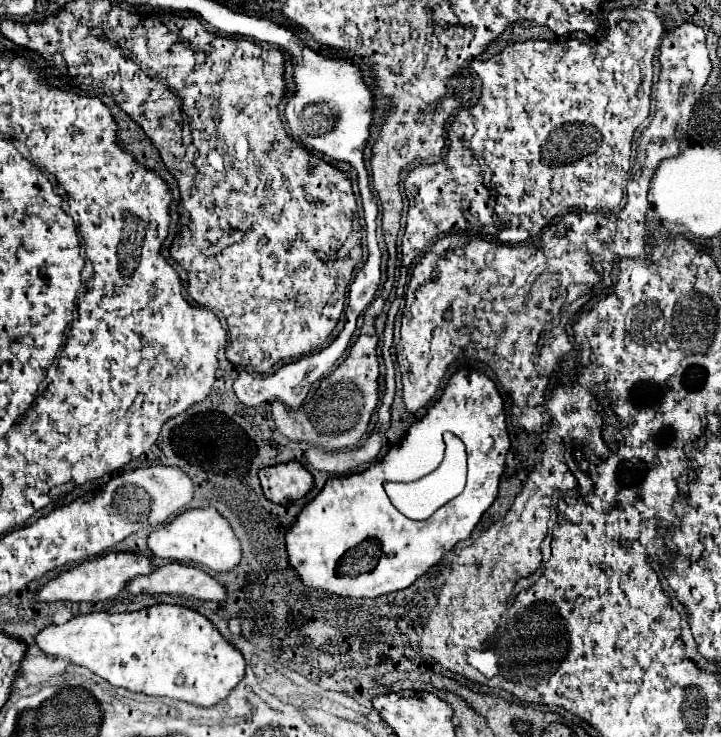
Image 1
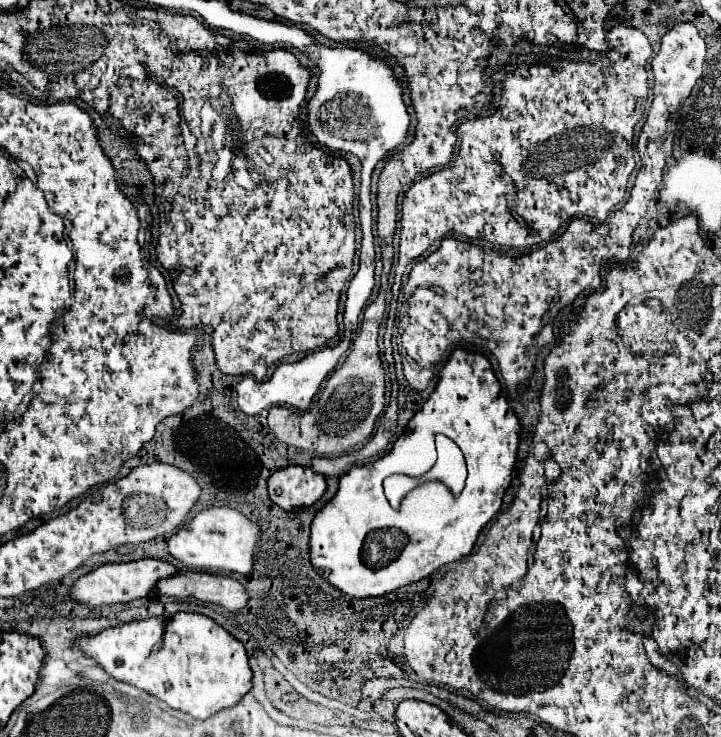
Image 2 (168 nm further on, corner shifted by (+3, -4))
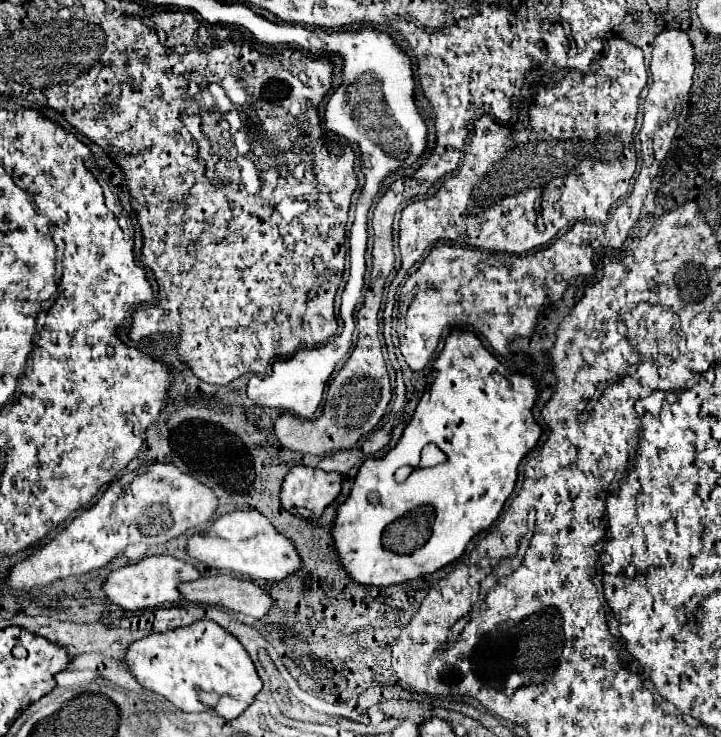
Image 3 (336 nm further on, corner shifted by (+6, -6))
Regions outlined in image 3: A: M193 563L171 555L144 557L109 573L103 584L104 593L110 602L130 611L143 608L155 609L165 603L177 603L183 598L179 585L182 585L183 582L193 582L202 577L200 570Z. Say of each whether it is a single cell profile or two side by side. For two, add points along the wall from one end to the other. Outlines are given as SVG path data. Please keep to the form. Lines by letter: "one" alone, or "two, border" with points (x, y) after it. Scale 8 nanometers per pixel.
A: one

